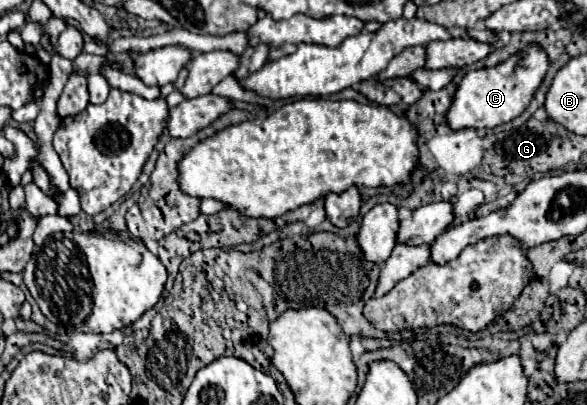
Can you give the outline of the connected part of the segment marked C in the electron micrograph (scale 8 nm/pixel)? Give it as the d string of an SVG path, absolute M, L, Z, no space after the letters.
M528 45L524 51L512 55L508 61L492 67L492 69L478 69L464 75L462 83L456 89L452 107L448 109L448 125L452 129L482 129L482 127L496 127L516 119L532 101L538 87L544 81L548 71L548 57L546 53L536 47Z

